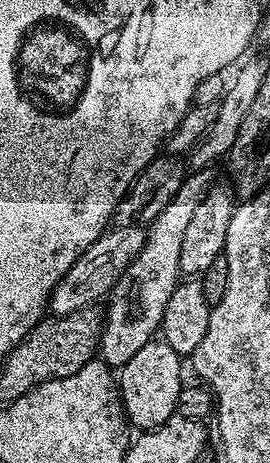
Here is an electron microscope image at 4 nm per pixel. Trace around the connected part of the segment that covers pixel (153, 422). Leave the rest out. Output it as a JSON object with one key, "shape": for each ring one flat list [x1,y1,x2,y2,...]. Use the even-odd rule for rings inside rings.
{"shape":[[153,339,129,359,117,373,119,396,123,398,123,410,127,413,127,420,136,430,146,431,155,429,159,425,176,416,177,395,181,395,185,378,181,354,173,351,162,339]]}

